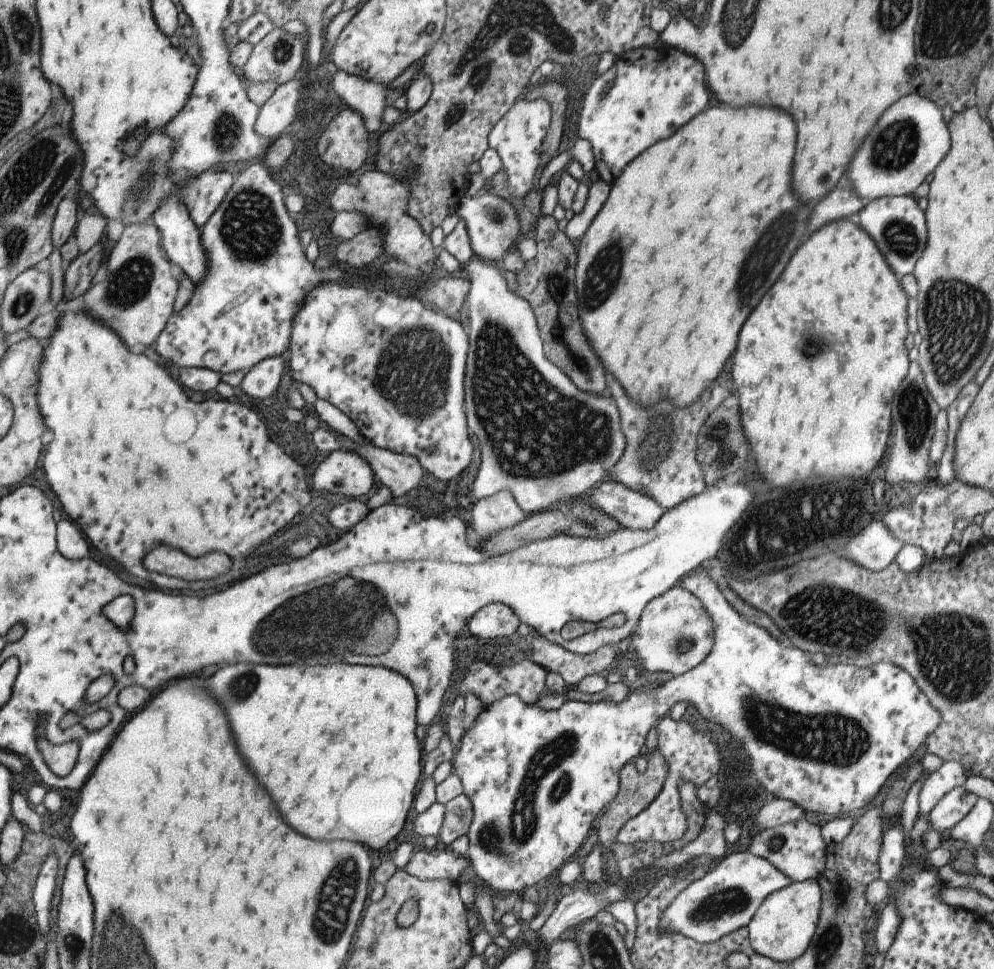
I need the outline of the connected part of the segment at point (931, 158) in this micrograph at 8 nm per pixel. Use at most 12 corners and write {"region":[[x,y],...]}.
{"region":[[941,107],[882,114],[843,183],[866,201],[914,190],[950,152]]}

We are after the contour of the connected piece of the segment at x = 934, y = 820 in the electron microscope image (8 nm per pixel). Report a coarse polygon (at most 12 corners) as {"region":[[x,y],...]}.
{"region":[[964,785],[950,790],[928,813],[943,836],[978,800]]}

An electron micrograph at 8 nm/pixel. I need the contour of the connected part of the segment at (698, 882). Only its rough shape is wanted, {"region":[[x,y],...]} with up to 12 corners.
{"region":[[750,851],[693,880],[658,930],[699,943],[747,927],[792,880]]}

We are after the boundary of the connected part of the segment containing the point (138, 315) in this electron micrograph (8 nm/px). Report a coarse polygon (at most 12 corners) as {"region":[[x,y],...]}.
{"region":[[156,225],[125,226],[84,295],[130,348],[154,345],[179,282]]}

